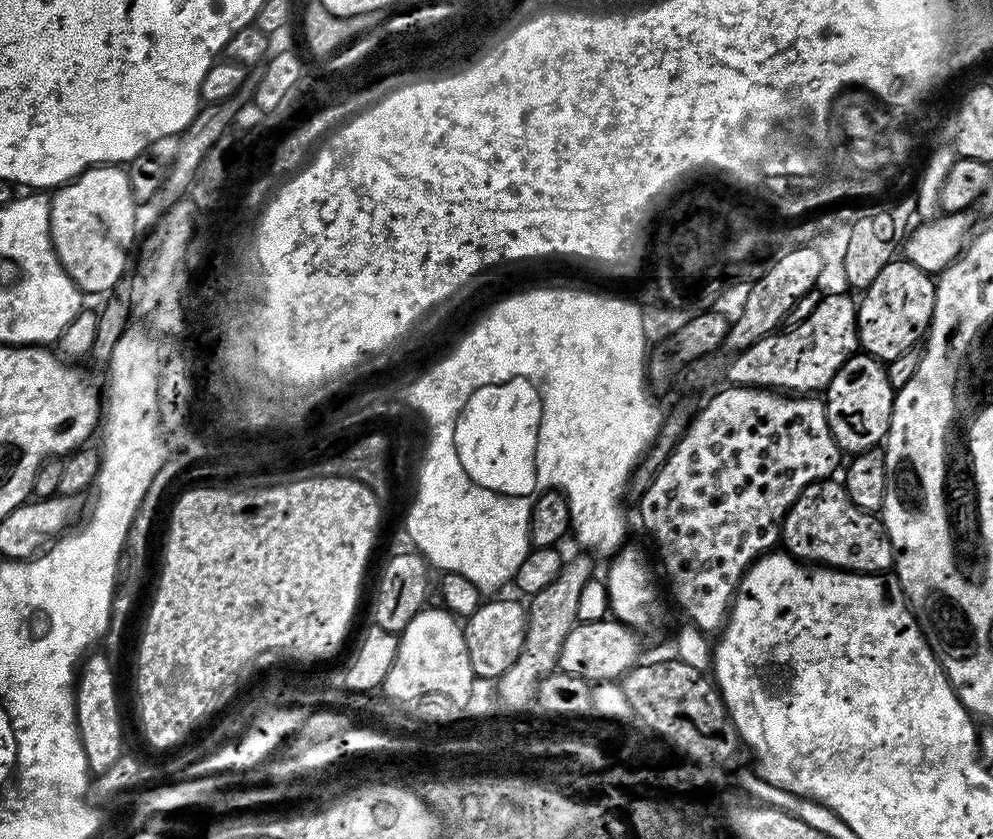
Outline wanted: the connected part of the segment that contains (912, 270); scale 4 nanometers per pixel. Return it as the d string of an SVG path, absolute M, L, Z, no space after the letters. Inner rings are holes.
M893 258L874 278L862 298L864 301L859 301L856 313L859 347L881 362L891 362L904 352L915 349L927 333L936 301L936 285L929 273L911 261Z

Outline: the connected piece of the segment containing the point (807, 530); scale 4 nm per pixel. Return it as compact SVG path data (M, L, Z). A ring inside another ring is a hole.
M809 486L797 496L788 515L782 521L784 544L793 557L819 562L836 570L883 573L894 564L892 544L888 541L883 523L865 509L856 507L839 487L828 488L816 496ZM805 556L805 557L804 557Z

